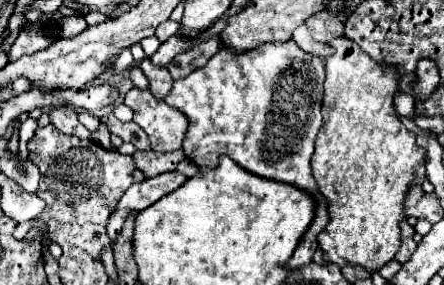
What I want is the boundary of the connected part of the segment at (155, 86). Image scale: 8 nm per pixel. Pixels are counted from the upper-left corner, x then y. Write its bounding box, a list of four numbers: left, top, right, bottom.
[139,57,173,99]

